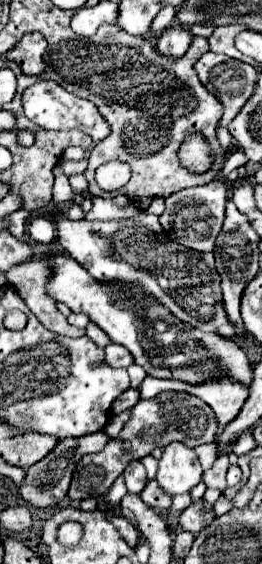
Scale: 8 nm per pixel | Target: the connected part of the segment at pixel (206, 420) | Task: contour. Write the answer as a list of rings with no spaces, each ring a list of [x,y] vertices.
[[[165,391],[161,393],[163,399],[147,399],[139,401],[131,409],[131,419],[125,423],[119,441],[109,439],[103,451],[93,453],[93,455],[83,455],[81,461],[77,463],[77,469],[71,479],[69,487],[69,497],[71,499],[87,499],[95,497],[101,499],[113,481],[123,473],[125,465],[133,459],[143,459],[149,455],[155,447],[167,447],[173,441],[181,441],[189,447],[197,447],[203,443],[213,443],[217,435],[217,419],[209,405],[205,405],[199,397],[193,397],[189,393],[177,393],[177,391]]]

